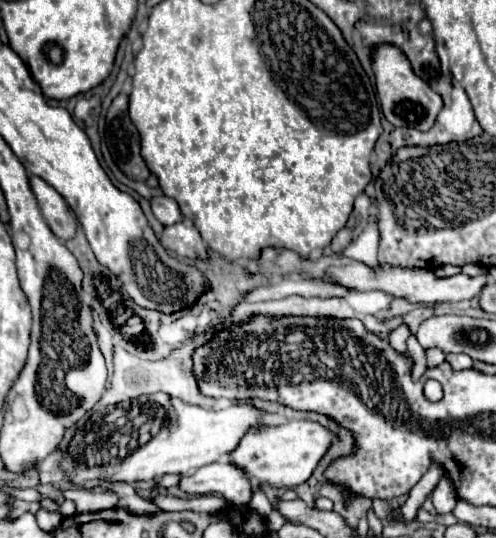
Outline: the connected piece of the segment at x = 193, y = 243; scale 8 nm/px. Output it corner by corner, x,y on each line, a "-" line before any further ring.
169,226
165,230
165,234
161,236
161,244
175,252
175,254
181,254
185,258
205,258
207,256
207,248
201,240
201,234
195,226

